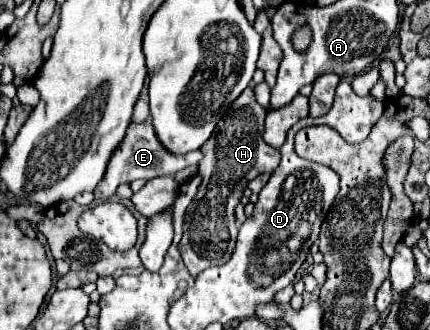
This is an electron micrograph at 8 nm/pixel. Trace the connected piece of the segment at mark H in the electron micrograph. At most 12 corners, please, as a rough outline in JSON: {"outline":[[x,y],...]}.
{"outline":[[251,88],[201,146],[179,244],[187,270],[225,264],[247,184],[279,166]]}

